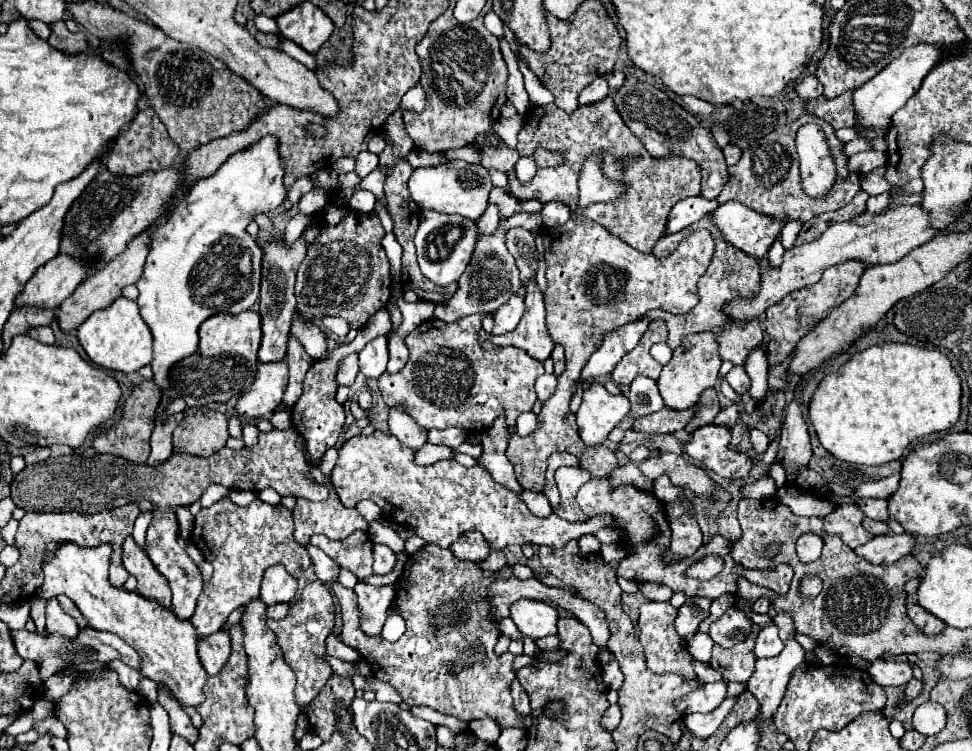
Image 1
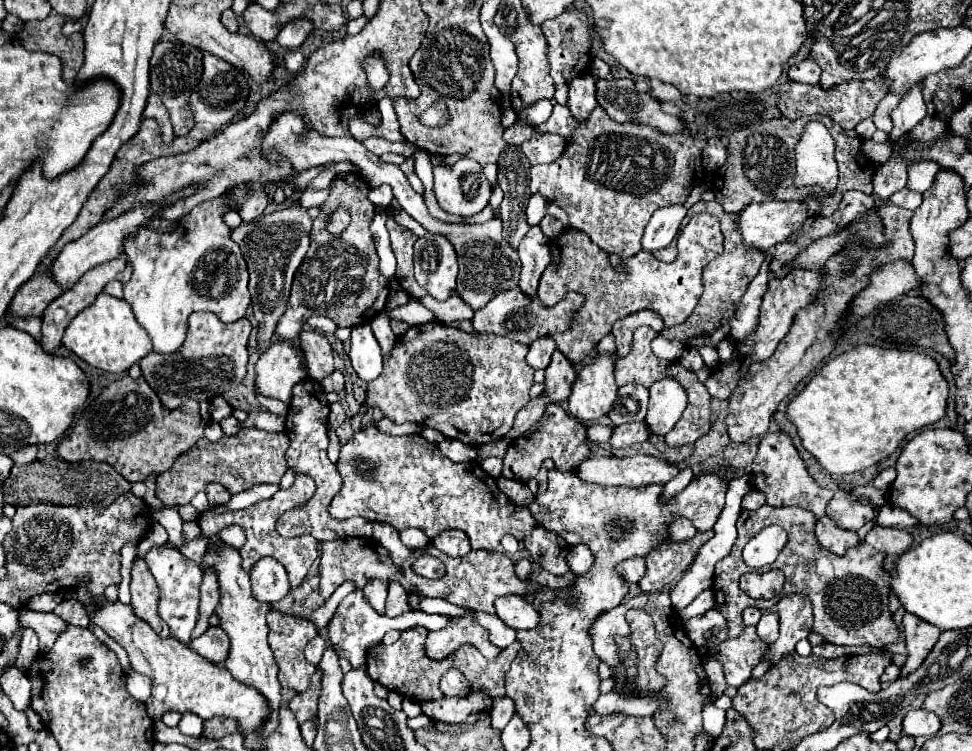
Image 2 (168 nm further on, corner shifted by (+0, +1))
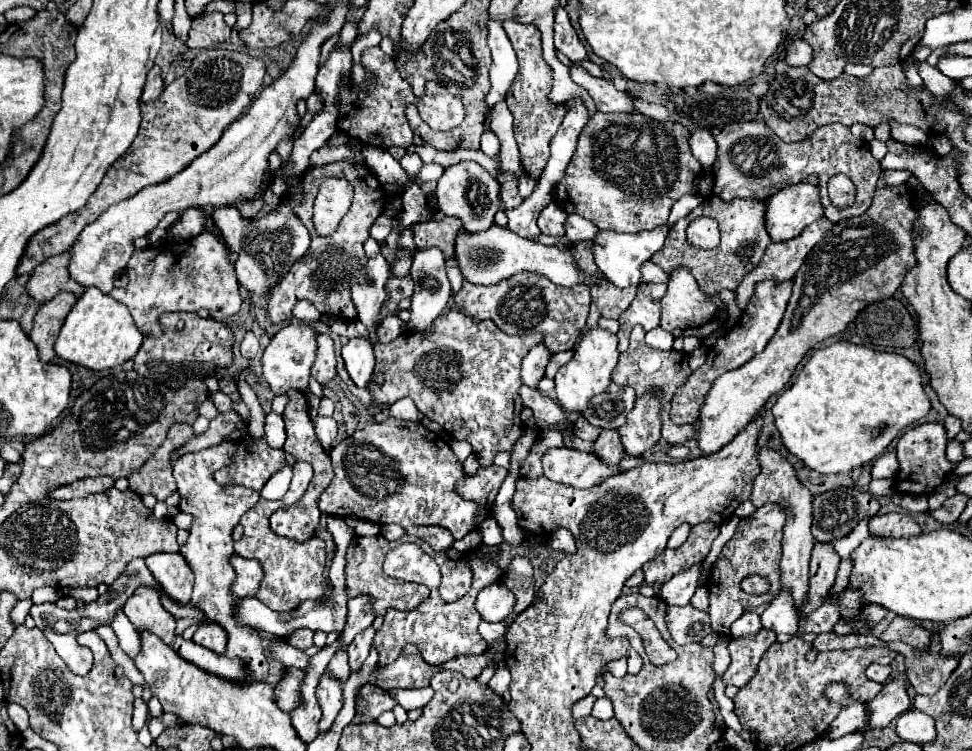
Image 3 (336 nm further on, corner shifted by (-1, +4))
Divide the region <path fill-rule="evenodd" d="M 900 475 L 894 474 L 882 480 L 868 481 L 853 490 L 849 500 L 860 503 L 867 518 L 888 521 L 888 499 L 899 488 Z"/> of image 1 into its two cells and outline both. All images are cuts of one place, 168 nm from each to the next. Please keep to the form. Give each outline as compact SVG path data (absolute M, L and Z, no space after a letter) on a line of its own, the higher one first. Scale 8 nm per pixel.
M894 474L882 480L868 481L853 490L849 500L859 502L860 499L888 500L899 488L900 475Z
M866 498L860 499L859 503L867 518L888 521L888 500Z

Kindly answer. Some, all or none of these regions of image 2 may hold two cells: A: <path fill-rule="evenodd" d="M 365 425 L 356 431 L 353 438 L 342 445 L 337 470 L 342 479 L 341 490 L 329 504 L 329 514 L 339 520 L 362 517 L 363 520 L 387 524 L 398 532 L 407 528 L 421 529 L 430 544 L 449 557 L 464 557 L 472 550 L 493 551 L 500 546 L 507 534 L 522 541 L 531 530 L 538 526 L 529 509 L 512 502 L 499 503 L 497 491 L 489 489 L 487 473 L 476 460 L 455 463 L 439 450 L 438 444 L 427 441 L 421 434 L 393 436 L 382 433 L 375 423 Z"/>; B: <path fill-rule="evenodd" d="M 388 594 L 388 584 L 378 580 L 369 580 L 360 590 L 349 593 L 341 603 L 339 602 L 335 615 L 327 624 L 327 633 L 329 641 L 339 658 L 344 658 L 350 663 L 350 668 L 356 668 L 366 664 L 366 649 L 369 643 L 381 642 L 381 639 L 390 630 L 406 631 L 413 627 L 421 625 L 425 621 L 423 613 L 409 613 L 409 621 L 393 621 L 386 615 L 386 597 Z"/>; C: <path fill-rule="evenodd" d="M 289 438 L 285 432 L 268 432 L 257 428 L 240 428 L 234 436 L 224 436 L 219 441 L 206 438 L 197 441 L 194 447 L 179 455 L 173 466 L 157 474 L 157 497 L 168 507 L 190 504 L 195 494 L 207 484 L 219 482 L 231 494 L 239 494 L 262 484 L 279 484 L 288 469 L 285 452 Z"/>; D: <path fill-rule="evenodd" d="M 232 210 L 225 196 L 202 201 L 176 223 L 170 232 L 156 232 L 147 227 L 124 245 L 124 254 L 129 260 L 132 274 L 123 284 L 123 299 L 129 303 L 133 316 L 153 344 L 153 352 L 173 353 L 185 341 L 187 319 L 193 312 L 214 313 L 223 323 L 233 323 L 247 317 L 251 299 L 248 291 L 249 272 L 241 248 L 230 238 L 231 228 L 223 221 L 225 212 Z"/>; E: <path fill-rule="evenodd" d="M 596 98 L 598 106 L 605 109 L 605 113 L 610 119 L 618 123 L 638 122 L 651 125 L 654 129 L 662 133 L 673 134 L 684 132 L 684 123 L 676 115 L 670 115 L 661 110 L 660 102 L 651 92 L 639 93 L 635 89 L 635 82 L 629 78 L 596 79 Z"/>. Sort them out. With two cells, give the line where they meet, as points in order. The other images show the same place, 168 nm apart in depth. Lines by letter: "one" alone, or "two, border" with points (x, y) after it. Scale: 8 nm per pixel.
A: two, border (430, 540), (446, 528), (457, 528), (468, 538), (471, 550)
B: two, border (360, 590), (364, 598), (378, 612), (385, 614)
C: one
D: one
E: one

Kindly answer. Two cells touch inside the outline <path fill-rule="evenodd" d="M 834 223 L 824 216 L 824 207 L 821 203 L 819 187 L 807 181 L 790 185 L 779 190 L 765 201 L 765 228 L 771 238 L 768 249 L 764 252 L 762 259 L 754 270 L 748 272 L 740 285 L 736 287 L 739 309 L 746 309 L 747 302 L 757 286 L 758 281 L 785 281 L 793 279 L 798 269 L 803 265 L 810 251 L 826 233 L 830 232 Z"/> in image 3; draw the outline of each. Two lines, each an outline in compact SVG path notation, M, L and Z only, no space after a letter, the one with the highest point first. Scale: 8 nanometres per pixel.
M807 181L790 185L779 190L765 201L765 228L771 238L771 243L784 242L799 236L806 226L813 224L824 215L819 187Z
M821 216L819 220L813 222L809 226L806 226L802 230L799 236L779 243L770 243L768 249L764 252L762 259L758 266L754 267L754 270L748 272L744 279L741 280L740 285L736 287L737 301L739 309L746 309L747 302L751 300L751 296L757 286L758 281L785 281L793 279L794 275L798 273L798 269L803 265L810 251L814 246L818 245L818 242L822 241L822 238L826 236L826 233L830 232L834 227L834 223L827 220L825 216Z

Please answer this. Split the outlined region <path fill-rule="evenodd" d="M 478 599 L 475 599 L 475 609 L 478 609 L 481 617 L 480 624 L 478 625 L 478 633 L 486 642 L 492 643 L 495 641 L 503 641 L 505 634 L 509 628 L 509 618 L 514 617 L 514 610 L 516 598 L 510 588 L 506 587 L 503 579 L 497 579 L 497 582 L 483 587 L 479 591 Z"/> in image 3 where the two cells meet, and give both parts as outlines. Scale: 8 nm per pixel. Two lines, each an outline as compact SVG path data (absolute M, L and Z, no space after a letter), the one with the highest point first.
M503 579L483 587L475 599L475 609L478 609L481 620L486 622L509 622L514 617L516 598Z
M481 620L478 625L478 633L486 642L492 643L495 641L503 641L508 628L509 622L492 623Z

